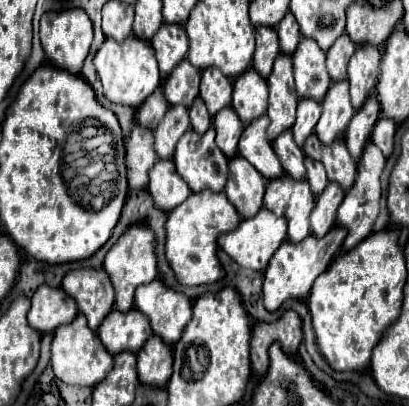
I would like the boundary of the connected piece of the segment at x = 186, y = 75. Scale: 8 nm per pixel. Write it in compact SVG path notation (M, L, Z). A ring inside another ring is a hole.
M183 59L163 85L165 99L171 105L191 107L191 103L199 95L199 75L199 69L195 69L187 59Z

